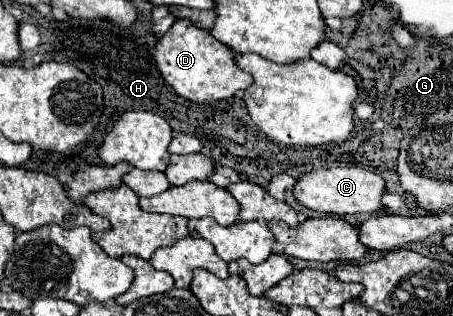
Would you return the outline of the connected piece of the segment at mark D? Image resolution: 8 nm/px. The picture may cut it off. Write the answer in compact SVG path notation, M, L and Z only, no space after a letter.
M175 21L171 31L167 31L155 47L155 63L163 79L173 87L173 91L189 101L211 103L217 99L231 99L237 91L251 87L253 77L243 73L235 65L233 49L227 49L221 41L215 41L209 31L195 29L191 21Z

